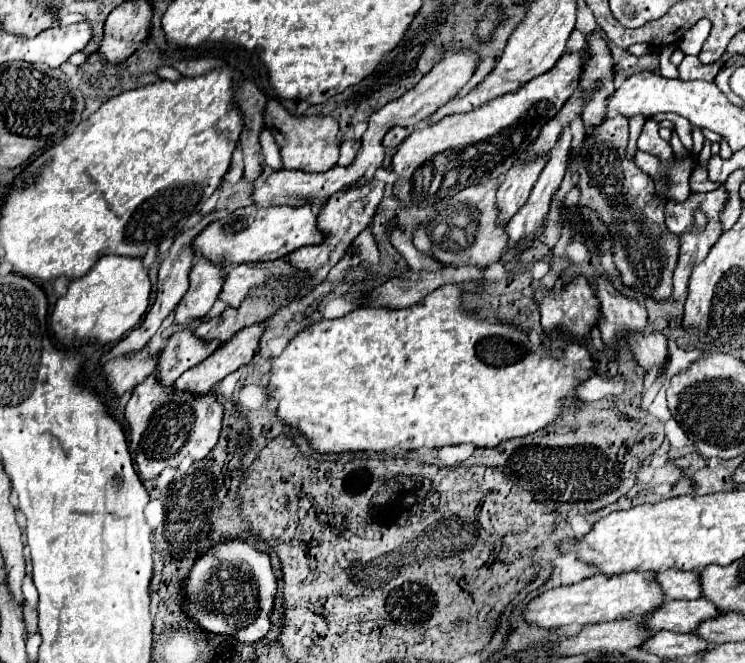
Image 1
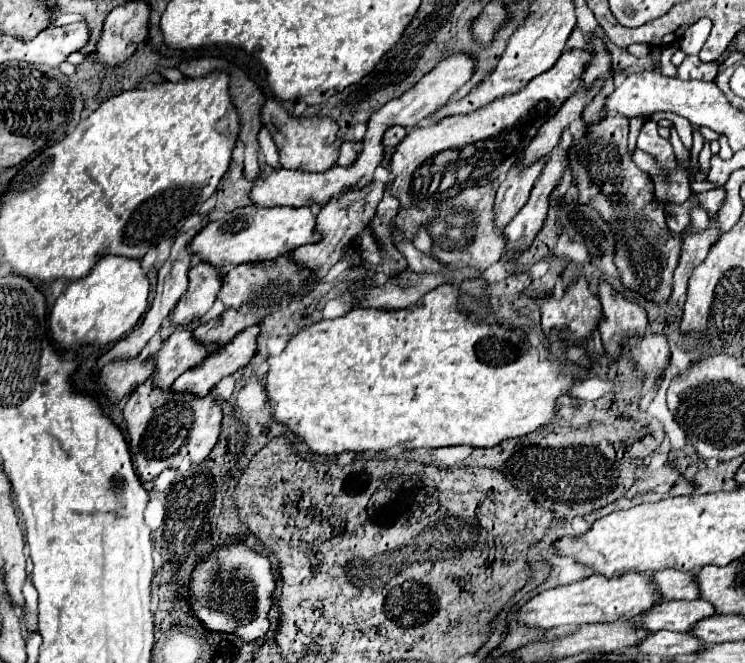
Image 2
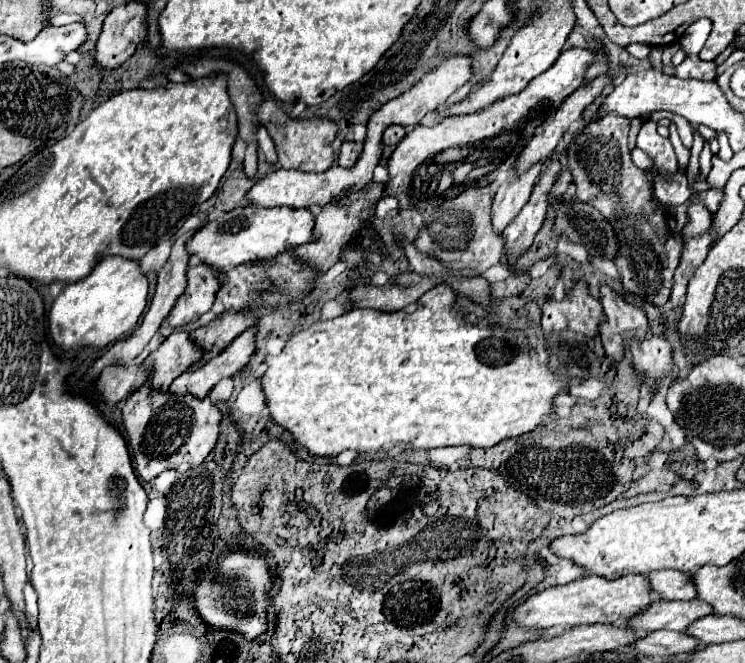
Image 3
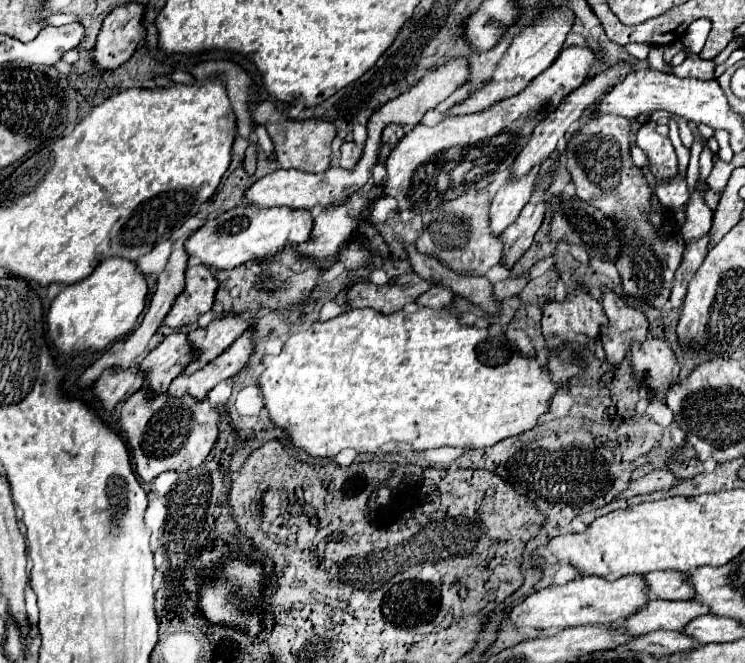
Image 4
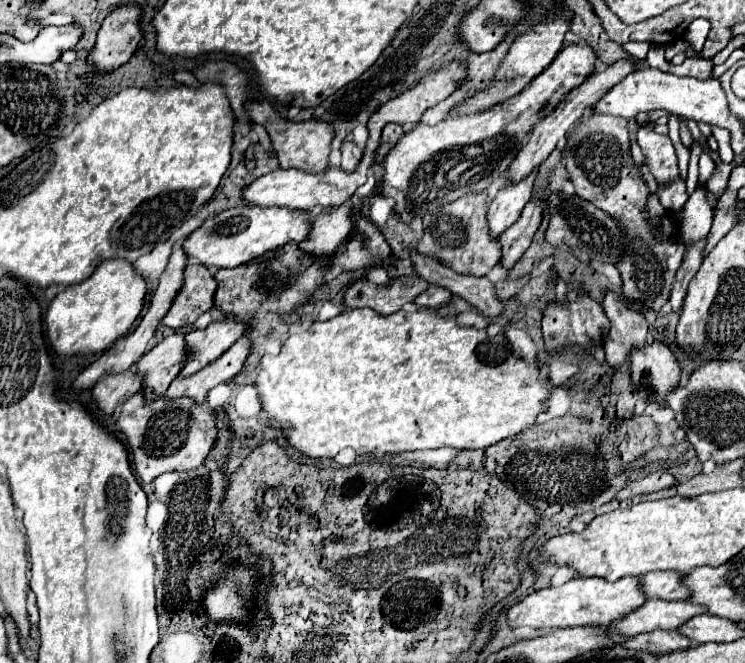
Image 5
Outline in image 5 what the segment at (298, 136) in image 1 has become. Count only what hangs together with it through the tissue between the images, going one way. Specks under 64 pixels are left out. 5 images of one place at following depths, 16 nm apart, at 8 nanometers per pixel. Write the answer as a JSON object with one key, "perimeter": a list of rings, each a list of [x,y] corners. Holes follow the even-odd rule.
{"perimeter":[[[248,102],[248,112],[256,124],[264,124],[278,154],[280,168],[298,168],[304,172],[323,172],[330,156],[330,142],[334,138],[334,126],[322,120],[304,120],[304,122],[290,122],[286,120],[272,102]]]}

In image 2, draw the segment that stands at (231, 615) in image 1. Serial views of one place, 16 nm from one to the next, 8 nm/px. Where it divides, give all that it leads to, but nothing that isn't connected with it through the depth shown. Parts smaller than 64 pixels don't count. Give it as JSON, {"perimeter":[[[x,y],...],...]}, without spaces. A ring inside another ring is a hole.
{"perimeter":[[[232,542],[220,546],[214,556],[200,560],[188,584],[188,600],[194,618],[206,630],[234,634],[244,642],[254,642],[270,628],[268,612],[272,608],[274,590],[276,578],[268,556],[246,546],[244,542]]]}

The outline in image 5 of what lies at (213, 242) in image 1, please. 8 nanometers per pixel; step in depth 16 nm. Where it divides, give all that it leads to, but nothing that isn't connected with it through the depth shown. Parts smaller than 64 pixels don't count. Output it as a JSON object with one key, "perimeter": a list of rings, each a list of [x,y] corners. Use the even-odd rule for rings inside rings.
{"perimeter":[[[236,206],[208,218],[198,230],[194,230],[186,242],[184,250],[188,258],[200,262],[212,270],[236,268],[248,260],[262,258],[268,252],[280,250],[284,244],[300,244],[308,238],[312,228],[310,212],[292,212],[288,208],[260,208],[260,206]]]}

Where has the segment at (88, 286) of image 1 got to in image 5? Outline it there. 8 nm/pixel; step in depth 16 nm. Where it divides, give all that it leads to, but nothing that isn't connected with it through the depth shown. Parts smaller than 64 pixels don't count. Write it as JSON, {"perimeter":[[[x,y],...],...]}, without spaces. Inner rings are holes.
{"perimeter":[[[104,260],[96,272],[76,284],[66,286],[46,312],[46,332],[58,356],[96,354],[112,346],[120,336],[126,336],[144,308],[146,280],[134,270],[128,260]]]}

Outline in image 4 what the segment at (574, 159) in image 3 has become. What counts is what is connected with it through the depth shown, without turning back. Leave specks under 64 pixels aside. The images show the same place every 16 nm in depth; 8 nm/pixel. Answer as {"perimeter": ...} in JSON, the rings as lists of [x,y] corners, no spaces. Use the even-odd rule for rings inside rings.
{"perimeter":[[[612,114],[592,116],[584,120],[580,132],[572,136],[564,154],[568,160],[568,172],[574,176],[578,198],[600,208],[604,216],[612,216],[612,220],[616,220],[616,228],[620,228],[620,236],[624,236],[624,248],[616,260],[624,294],[640,298],[654,308],[662,308],[670,298],[674,272],[680,266],[684,252],[684,240],[678,234],[658,240],[660,236],[656,236],[656,228],[664,228],[664,216],[652,216],[652,208],[648,208],[652,190],[642,170],[636,168],[630,158],[628,130],[628,118]]]}

